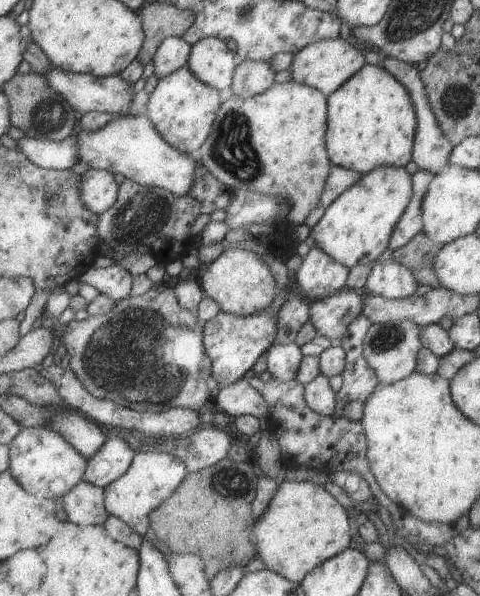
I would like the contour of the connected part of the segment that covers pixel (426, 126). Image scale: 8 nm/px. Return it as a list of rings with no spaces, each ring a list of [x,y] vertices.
[[[381,55],[380,67],[392,74],[406,89],[410,96],[412,107],[415,111],[416,131],[412,146],[411,161],[417,165],[417,169],[431,171],[433,175],[439,172],[447,164],[447,157],[452,149],[451,141],[442,133],[433,111],[431,110],[424,84],[419,78],[415,65],[404,63],[402,60],[390,56]]]

